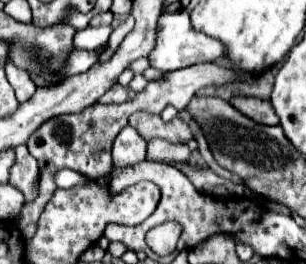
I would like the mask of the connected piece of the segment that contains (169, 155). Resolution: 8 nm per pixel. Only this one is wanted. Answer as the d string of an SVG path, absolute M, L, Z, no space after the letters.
M160 137L148 141L148 151L146 151L148 161L170 163L170 161L188 161L188 157L190 157L190 149L186 145L170 143Z

